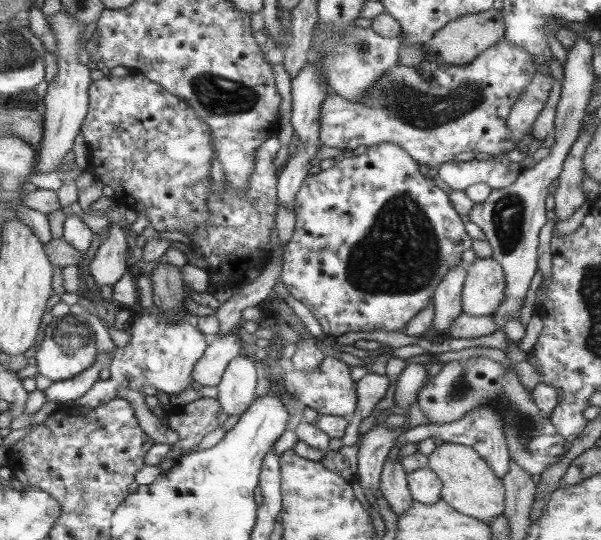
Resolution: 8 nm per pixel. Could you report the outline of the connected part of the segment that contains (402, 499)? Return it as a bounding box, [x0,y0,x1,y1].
[379,458,413,517]

